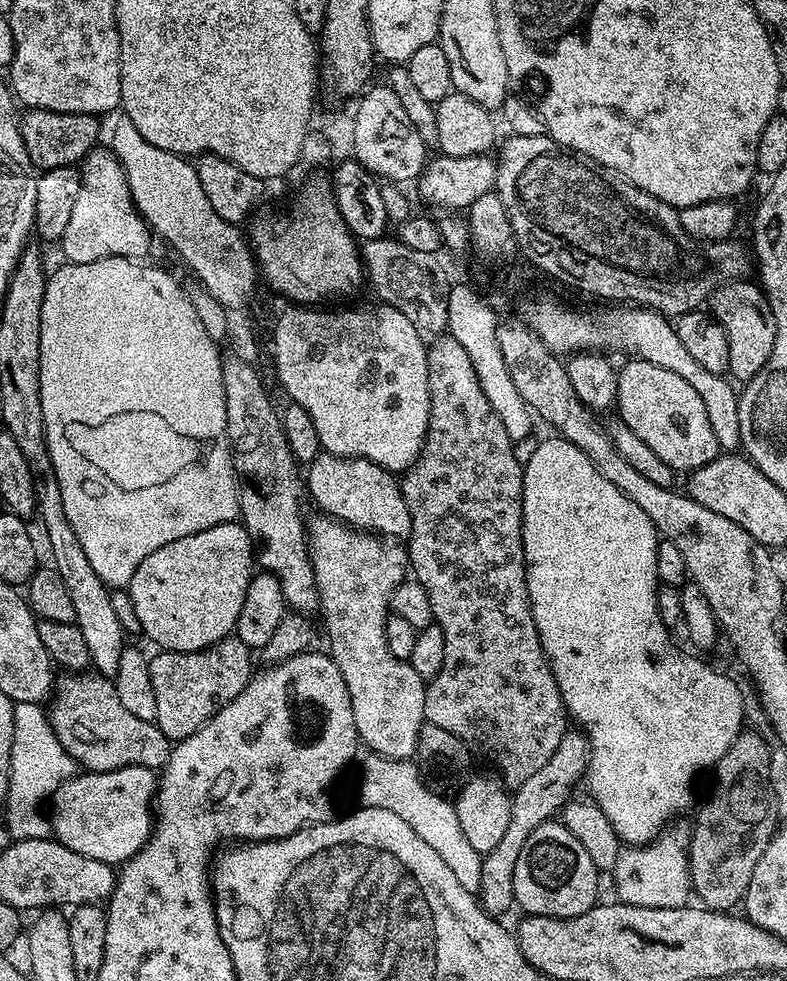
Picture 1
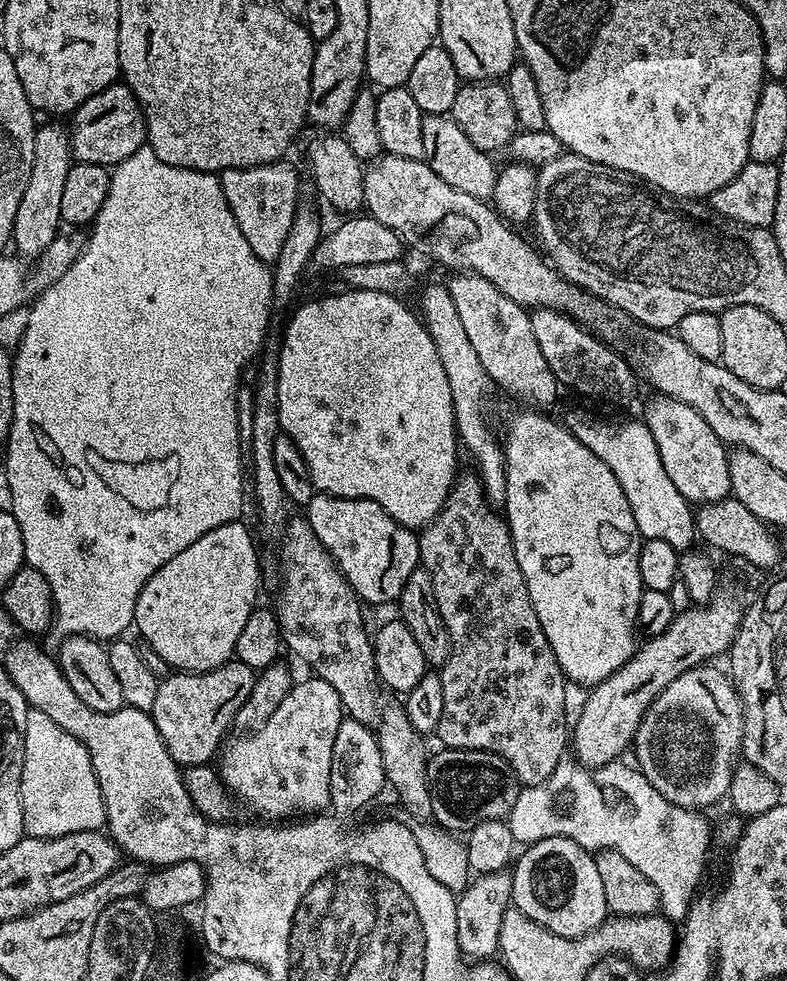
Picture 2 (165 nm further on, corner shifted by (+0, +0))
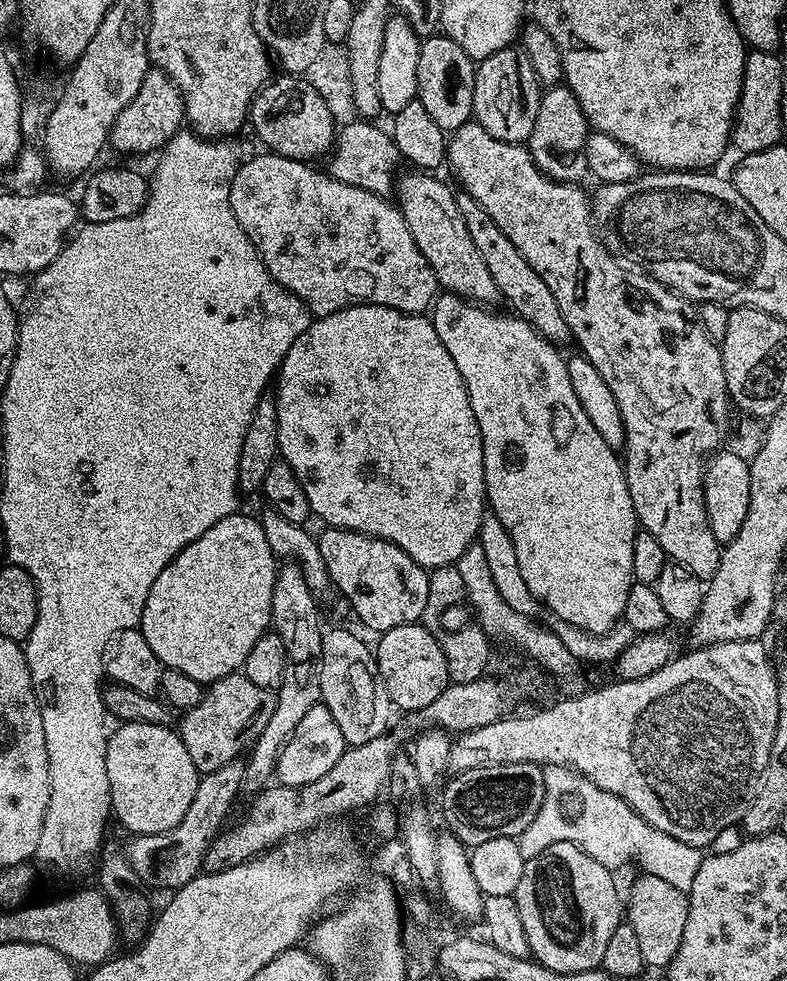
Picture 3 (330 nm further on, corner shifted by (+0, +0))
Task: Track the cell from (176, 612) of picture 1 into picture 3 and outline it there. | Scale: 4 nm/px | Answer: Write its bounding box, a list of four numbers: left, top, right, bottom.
[139,514,278,686]

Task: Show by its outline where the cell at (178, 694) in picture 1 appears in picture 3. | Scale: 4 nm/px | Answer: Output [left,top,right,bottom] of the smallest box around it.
[178,671,275,772]

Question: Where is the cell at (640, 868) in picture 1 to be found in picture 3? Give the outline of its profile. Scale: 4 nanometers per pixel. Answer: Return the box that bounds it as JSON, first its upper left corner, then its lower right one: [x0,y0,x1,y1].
[518,764,705,893]

